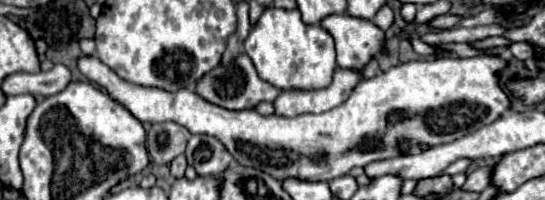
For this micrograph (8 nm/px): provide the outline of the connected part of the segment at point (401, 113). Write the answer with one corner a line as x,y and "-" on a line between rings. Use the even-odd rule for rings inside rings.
81,56
77,58
77,68
79,72
93,84
97,86
103,86
107,90
107,94
117,100
121,106
125,106
137,120
141,122
149,122
149,124
157,124
157,122
177,122
181,126
185,126
191,134
209,134
209,136
215,136
223,142
223,146
231,152
231,156
241,162
243,166
253,166
269,176
273,176
275,180
287,180
287,178
297,178
297,180
307,180
307,182
317,182
317,180
333,180
337,176
345,176
349,174
353,168
365,168
367,164
375,162
375,160
387,160
387,158
395,158
399,154
403,154
405,150
411,150
411,152
417,152
423,146
439,146
439,144
447,144
447,142
453,142
457,138
463,138
465,134
473,134
477,132
481,126
487,126
491,122
495,122
501,114
505,114
509,110
509,94
499,86
499,78
497,78
497,72
501,68
505,68
505,60
499,58
499,56
473,56
473,58
443,58
443,56
437,56
437,58
431,58
431,60
417,60
417,62
405,62
405,64
397,64
393,68
389,68
387,72
381,72
381,74
375,74
373,78
367,78
367,80
361,80
351,96
339,104
337,108
333,110
327,110
327,112
321,112
321,114
301,114
301,116
295,116
295,118
281,118
281,116
261,116
257,114
253,108
251,110
225,110
221,106
213,106
211,102
205,102
205,98
201,98
197,92
191,92
191,90
175,90
175,92
167,92
167,90
157,90
157,88
145,88
145,86
137,86
137,84
131,84
123,78
119,78
117,74
113,74
113,70
109,70
109,66
105,66
99,58
95,56

